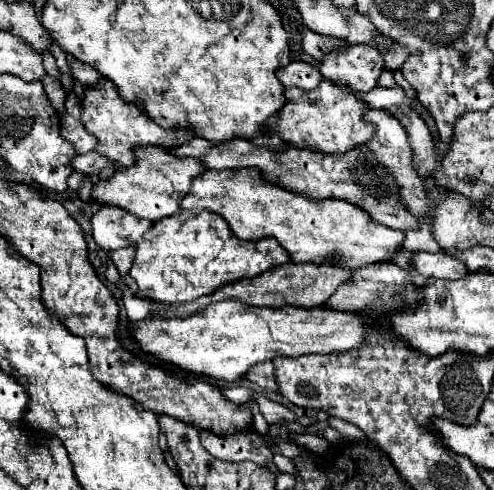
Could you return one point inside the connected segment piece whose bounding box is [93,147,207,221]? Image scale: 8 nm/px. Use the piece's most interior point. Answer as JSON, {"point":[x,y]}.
{"point":[152,189]}

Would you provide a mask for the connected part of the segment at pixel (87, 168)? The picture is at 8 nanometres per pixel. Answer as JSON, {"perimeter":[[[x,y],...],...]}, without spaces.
{"perimeter":[[[95,151],[75,157],[75,171],[81,171],[81,173],[85,173],[89,177],[97,175],[103,167],[115,167],[115,163],[111,163],[103,155],[95,155]]]}

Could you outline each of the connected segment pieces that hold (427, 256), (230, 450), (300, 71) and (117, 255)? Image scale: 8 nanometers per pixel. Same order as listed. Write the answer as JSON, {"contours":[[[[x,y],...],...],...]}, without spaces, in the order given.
{"contours":[[[[439,251],[439,253],[415,253],[413,255],[415,269],[425,277],[437,277],[437,279],[459,279],[467,273],[467,267],[459,263],[457,259],[451,259],[451,255]]],[[[201,431],[201,445],[215,457],[223,461],[253,461],[261,467],[267,467],[273,461],[273,453],[269,451],[263,437],[255,433],[231,433],[231,435],[215,435],[213,431]]],[[[291,61],[287,67],[281,67],[277,71],[279,81],[285,87],[301,87],[301,89],[311,89],[317,87],[323,75],[309,63],[303,61]]],[[[123,247],[123,249],[119,249],[119,251],[113,251],[113,253],[111,253],[111,259],[113,259],[113,263],[117,265],[117,271],[119,271],[121,275],[127,275],[129,269],[131,269],[131,263],[133,263],[133,259],[135,259],[135,247]]]]}

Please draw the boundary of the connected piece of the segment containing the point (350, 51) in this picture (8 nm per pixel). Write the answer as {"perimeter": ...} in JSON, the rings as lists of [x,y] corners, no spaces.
{"perimeter":[[[349,45],[331,51],[321,61],[319,71],[333,83],[345,83],[357,91],[371,91],[377,87],[379,75],[385,71],[385,55],[371,45]]]}

